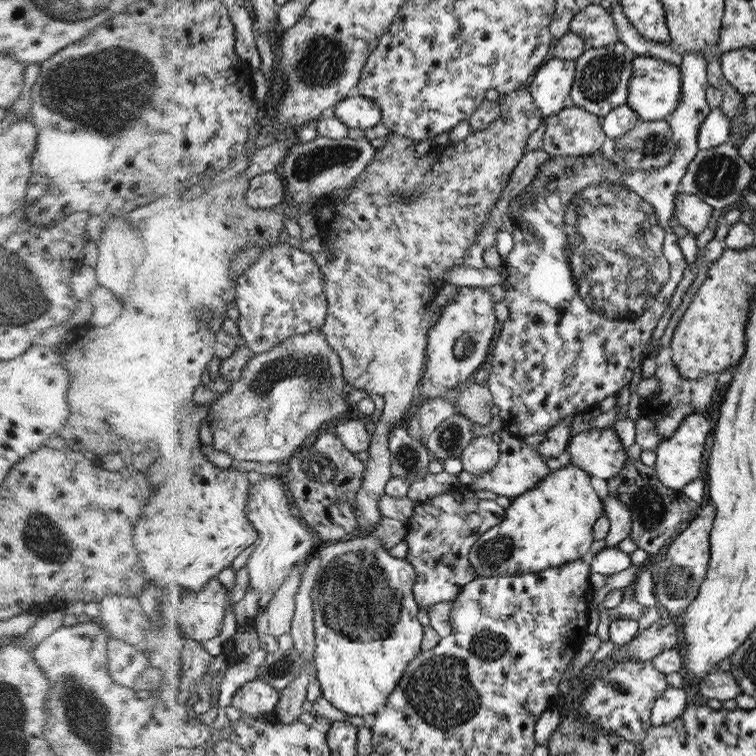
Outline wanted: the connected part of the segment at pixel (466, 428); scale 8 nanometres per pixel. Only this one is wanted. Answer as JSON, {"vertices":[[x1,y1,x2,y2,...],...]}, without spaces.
{"vertices":[[462,414,443,420,428,436,428,451,440,461,450,457,459,458,462,451,475,437,471,422]]}

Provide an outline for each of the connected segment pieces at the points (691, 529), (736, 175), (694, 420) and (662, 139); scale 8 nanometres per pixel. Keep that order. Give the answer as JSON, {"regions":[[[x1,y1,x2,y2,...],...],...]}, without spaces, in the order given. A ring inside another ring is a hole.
{"regions":[[[714,504,704,506,700,514,690,522,688,528,668,546,664,560,660,562,658,576,656,576,658,580,655,584,655,596,658,606,664,608,664,613,670,613,674,618,694,602,706,578,706,568,709,568,708,558,711,558,708,536,711,536,710,528,714,527,714,514,718,514,718,509]],[[724,143,708,150,699,150,688,165,687,175,680,187,682,193,699,196,712,205,712,208,721,209,742,200,742,192,754,180,752,176,753,163,740,156,736,147]],[[704,413,689,414,684,417,681,425,673,432,672,436,660,441,655,448,656,462,655,469,657,476,666,486,672,490,682,490,693,480,700,479,700,466,702,466,702,454,704,454,704,446,706,446,706,438,713,432,712,424,708,418,704,418]],[[640,121,626,134,613,139,628,170,650,170,671,163,678,144,667,121]]]}

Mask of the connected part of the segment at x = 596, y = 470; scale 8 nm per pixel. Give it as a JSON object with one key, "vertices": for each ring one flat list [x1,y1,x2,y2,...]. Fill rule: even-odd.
{"vertices":[[594,427,590,430,582,431,571,436,567,446,571,464,581,468,590,476,594,476,594,478,603,478,606,481,611,481,613,484,617,482,618,472,626,464,626,458,628,457,626,450,613,427]]}

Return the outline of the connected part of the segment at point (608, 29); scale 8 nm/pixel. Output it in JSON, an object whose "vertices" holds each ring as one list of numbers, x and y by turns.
{"vertices":[[591,4,571,20,570,33,583,38,589,49,614,45,619,40,615,18,601,4]]}

